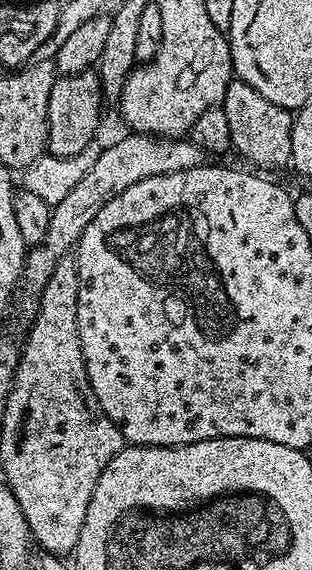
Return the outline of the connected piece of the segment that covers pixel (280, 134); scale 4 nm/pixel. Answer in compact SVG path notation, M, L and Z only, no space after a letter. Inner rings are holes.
M240 80L229 83L223 105L231 128L231 147L234 151L238 150L250 162L250 164L248 163L250 167L273 172L269 170L277 170L280 166L288 167L292 163L293 114L290 111L285 110L279 104L271 104L271 100L267 100L267 96L255 92L255 88L251 88L251 84Z

